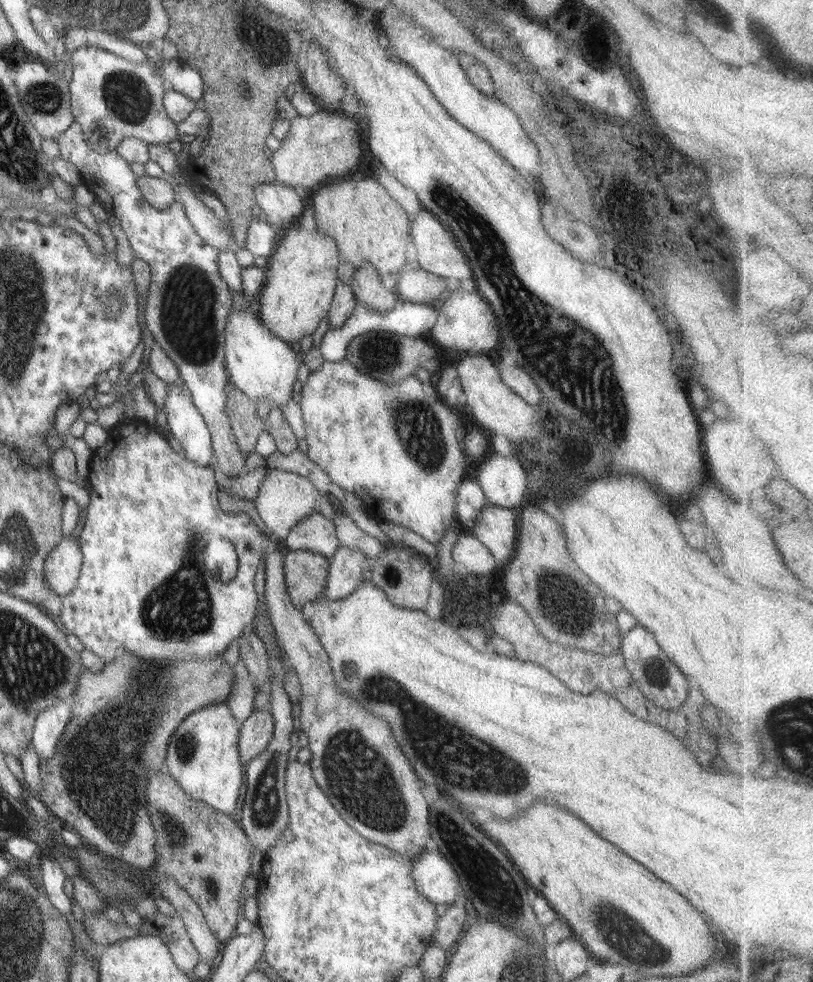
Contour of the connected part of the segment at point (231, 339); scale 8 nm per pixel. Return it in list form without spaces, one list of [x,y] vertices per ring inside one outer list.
[[[232,306],[232,311],[228,313],[228,323],[224,325],[224,360],[229,380],[256,404],[268,397],[273,402],[272,408],[282,408],[288,399],[292,399],[300,365],[299,349],[276,337],[260,321],[254,308],[239,310]]]

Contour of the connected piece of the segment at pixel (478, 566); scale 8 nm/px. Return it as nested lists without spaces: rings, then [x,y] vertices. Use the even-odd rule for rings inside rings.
[[[468,530],[458,534],[456,544],[451,552],[458,570],[471,577],[490,574],[494,568],[498,569],[498,566],[502,564]]]

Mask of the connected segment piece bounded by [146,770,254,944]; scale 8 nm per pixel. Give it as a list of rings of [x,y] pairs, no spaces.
[[[158,770],[158,774],[150,774],[150,778],[148,778],[148,792],[146,792],[146,796],[148,796],[148,815],[152,818],[152,827],[154,827],[154,830],[156,831],[155,849],[157,856],[155,864],[153,865],[156,871],[155,877],[161,880],[160,884],[163,882],[171,882],[174,886],[184,888],[184,891],[188,893],[188,895],[195,901],[195,904],[201,909],[208,927],[212,930],[216,939],[224,944],[236,934],[237,921],[242,918],[243,896],[241,896],[240,892],[242,892],[242,888],[244,888],[244,880],[252,875],[250,860],[254,849],[254,842],[248,838],[248,835],[242,830],[242,827],[240,828],[240,826],[238,826],[238,823],[236,823],[234,818],[232,818],[232,815],[218,812],[218,810],[214,810],[214,808],[206,806],[204,802],[198,802],[198,800],[194,800],[192,796],[188,796],[188,794],[186,794],[186,792],[178,786],[178,782],[176,782],[176,780],[174,780],[167,771],[160,772],[160,770]]]

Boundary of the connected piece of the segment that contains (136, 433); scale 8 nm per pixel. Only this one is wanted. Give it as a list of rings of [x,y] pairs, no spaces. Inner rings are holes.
[[[127,421],[126,426],[120,426],[110,432],[104,446],[93,452],[86,480],[88,490],[90,490],[89,504],[86,507],[87,512],[84,515],[83,526],[79,527],[80,530],[77,533],[83,564],[76,588],[62,599],[62,610],[60,610],[59,617],[60,622],[65,626],[65,631],[74,634],[76,638],[80,639],[86,650],[94,652],[106,663],[114,661],[116,657],[126,652],[132,652],[133,655],[144,658],[146,663],[154,662],[160,666],[164,666],[164,663],[168,663],[168,661],[184,659],[184,657],[209,659],[216,654],[223,654],[234,639],[239,638],[242,632],[250,628],[250,624],[257,614],[258,594],[254,587],[254,576],[256,576],[258,564],[263,556],[265,538],[252,517],[244,511],[242,514],[236,513],[235,515],[224,512],[218,501],[219,492],[222,489],[217,485],[213,468],[210,466],[198,467],[182,454],[174,452],[166,437],[162,436],[156,428],[142,421]],[[212,536],[222,537],[232,542],[234,549],[236,549],[239,566],[236,576],[228,582],[220,582],[203,566],[201,555],[204,552],[204,546]]]

